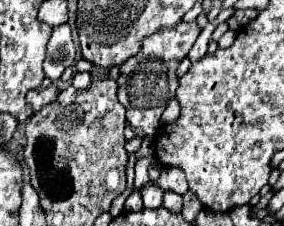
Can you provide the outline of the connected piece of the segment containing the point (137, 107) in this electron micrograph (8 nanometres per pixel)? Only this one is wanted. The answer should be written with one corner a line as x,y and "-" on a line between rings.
180,21
174,27
164,27
156,31
152,37
146,37
140,45
138,55
126,59
120,65
120,77
116,79
118,83
118,101
126,107
126,119
128,123
138,129
144,135
154,135
158,125
160,125
160,115
166,109
168,101
174,99
176,87
178,87
178,77
176,77
176,67
178,63
186,57
190,47
194,45
196,37
200,35
200,27
196,21
184,23

